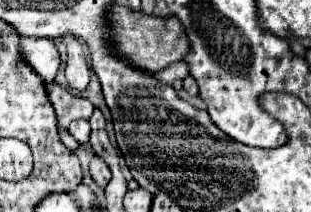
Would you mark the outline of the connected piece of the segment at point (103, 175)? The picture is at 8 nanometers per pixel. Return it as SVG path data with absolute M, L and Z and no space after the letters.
M93 156L93 160L91 160L91 176L93 176L93 180L101 186L101 188L105 188L107 184L109 184L109 180L111 180L111 170L109 170L109 166L103 162L103 158L101 156Z

